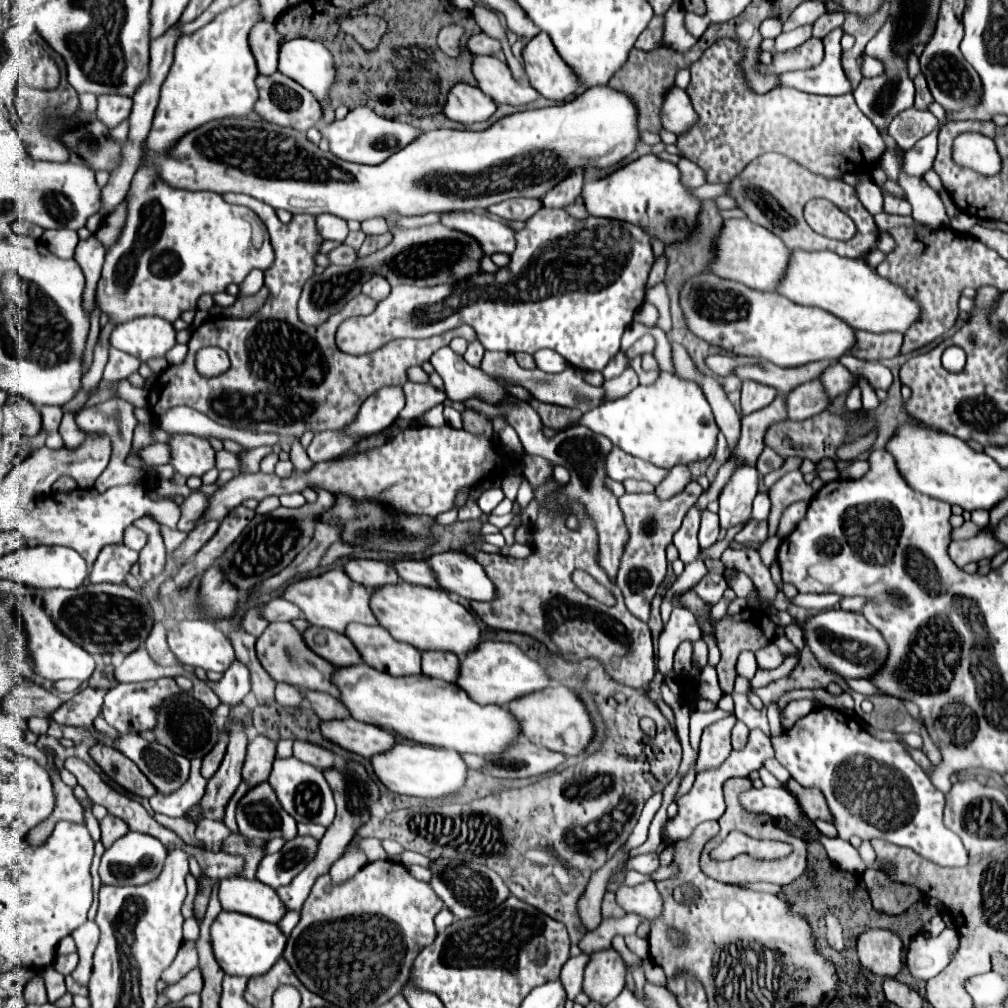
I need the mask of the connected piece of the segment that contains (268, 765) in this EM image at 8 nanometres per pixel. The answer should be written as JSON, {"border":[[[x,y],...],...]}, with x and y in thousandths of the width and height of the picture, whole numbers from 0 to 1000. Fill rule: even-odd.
{"border":[[[256,728],[246,738],[246,746],[244,746],[242,762],[240,762],[240,776],[238,776],[236,784],[232,786],[230,794],[226,796],[224,810],[220,813],[230,825],[236,825],[234,813],[232,813],[232,800],[234,800],[234,796],[244,788],[244,784],[248,784],[250,780],[254,780],[254,778],[258,778],[260,774],[266,772],[266,768],[270,764],[272,752],[274,752],[274,736],[272,734],[266,734],[264,730]]]}

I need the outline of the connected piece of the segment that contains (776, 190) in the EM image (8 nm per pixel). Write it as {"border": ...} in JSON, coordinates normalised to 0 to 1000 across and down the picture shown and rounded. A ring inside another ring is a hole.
{"border":[[[766,151],[766,153],[758,153],[758,155],[752,155],[750,159],[746,159],[724,181],[722,192],[726,196],[730,196],[732,204],[742,212],[742,216],[746,220],[750,220],[750,222],[762,226],[764,230],[768,230],[770,234],[774,234],[780,240],[780,244],[786,248],[800,248],[800,250],[825,248],[831,254],[839,254],[839,256],[855,254],[857,256],[861,252],[861,246],[869,240],[867,216],[853,202],[849,188],[845,185],[841,185],[835,179],[819,179],[817,175],[810,175],[808,171],[802,171],[802,167],[798,167],[796,163],[790,163],[788,159],[784,159],[778,153]],[[806,196],[819,196],[819,198],[827,200],[835,210],[839,210],[847,218],[851,232],[841,240],[831,240],[831,238],[823,238],[823,236],[810,232],[796,216],[796,206]]]}

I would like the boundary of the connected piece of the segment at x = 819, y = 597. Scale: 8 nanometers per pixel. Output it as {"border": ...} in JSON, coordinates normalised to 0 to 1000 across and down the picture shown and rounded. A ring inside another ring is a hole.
{"border":[[[792,589],[790,593],[786,593],[786,597],[798,603],[821,605],[821,603],[827,603],[833,597],[833,593],[835,591],[827,591],[827,589]]]}

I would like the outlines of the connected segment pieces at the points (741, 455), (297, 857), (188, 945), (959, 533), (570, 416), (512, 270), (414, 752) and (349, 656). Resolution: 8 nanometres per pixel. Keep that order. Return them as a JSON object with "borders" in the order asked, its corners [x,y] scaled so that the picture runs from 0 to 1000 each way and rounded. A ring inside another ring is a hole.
{"borders":[[[[772,391],[764,403],[736,415],[734,437],[732,437],[726,452],[722,454],[722,458],[718,458],[718,462],[710,470],[710,476],[704,480],[702,486],[696,488],[694,496],[690,498],[690,504],[694,504],[694,508],[698,508],[704,498],[712,496],[718,480],[722,480],[722,476],[726,474],[726,468],[730,464],[734,464],[736,460],[744,460],[744,462],[750,460],[754,448],[758,446],[758,429],[762,427],[764,421],[774,419],[778,415],[780,415],[780,401],[778,401],[776,391]]],[[[294,829],[292,833],[286,833],[278,845],[262,849],[256,859],[254,871],[268,881],[284,879],[310,853],[313,839],[315,833],[308,829]]],[[[185,934],[180,938],[171,958],[161,966],[161,972],[167,976],[173,976],[194,958],[196,958],[196,946],[193,936]]],[[[956,518],[952,524],[946,524],[944,526],[944,534],[946,536],[952,536],[952,534],[964,534],[966,530],[970,530],[970,522],[966,518]]],[[[526,397],[526,401],[536,411],[540,423],[544,423],[548,427],[560,427],[563,423],[569,423],[575,419],[575,413],[577,413],[577,409],[571,405],[558,405],[558,403],[540,401],[534,397]]],[[[538,206],[522,220],[522,226],[512,230],[512,248],[506,264],[496,266],[492,272],[476,270],[464,276],[458,282],[458,292],[442,282],[429,286],[391,284],[387,294],[375,300],[369,312],[341,317],[335,325],[333,339],[341,349],[363,351],[375,347],[387,337],[427,335],[452,325],[454,321],[464,321],[472,327],[480,347],[530,351],[536,345],[548,345],[569,365],[597,369],[615,347],[615,335],[621,323],[625,323],[633,304],[639,300],[639,286],[647,262],[649,254],[645,234],[637,226],[591,214],[573,218],[562,208]]],[[[395,734],[389,744],[373,748],[367,754],[373,770],[385,784],[415,792],[438,792],[452,788],[462,778],[462,768],[464,768],[464,760],[454,746],[423,738],[407,738],[403,734]]],[[[308,621],[302,627],[302,635],[315,651],[329,657],[331,661],[341,663],[341,661],[351,661],[351,659],[359,657],[357,647],[349,639],[349,635],[345,635],[343,629],[335,629],[335,627],[323,625],[323,623]]]]}

